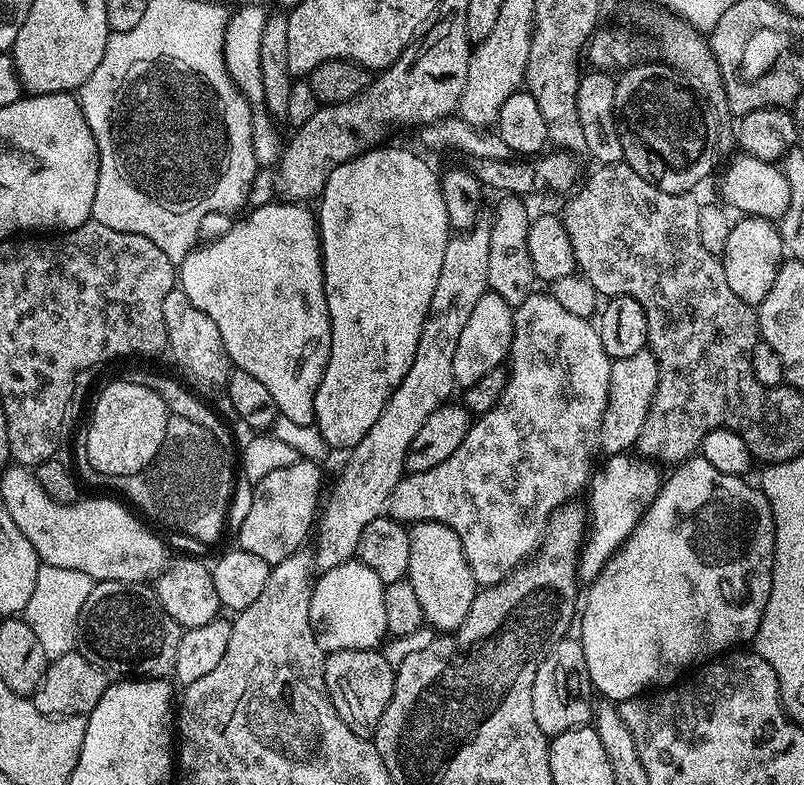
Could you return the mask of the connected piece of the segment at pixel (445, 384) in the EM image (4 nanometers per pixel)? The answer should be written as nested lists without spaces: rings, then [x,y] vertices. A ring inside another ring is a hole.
[[[480,222],[475,228],[449,239],[446,258],[442,258],[442,274],[438,274],[438,286],[434,286],[428,320],[418,342],[418,354],[406,378],[402,378],[398,390],[394,390],[382,414],[378,414],[378,422],[374,422],[366,438],[347,453],[348,465],[340,472],[336,493],[329,502],[327,499],[319,515],[314,564],[320,572],[329,572],[334,566],[342,566],[356,556],[362,530],[366,530],[374,518],[385,515],[394,486],[398,486],[401,476],[405,475],[404,459],[406,450],[410,450],[410,442],[414,442],[414,434],[418,434],[422,422],[426,422],[426,418],[430,418],[430,414],[451,397],[448,395],[454,389],[454,346],[458,346],[462,326],[466,326],[478,298],[488,291],[486,266],[490,259],[490,232],[491,227]]]

